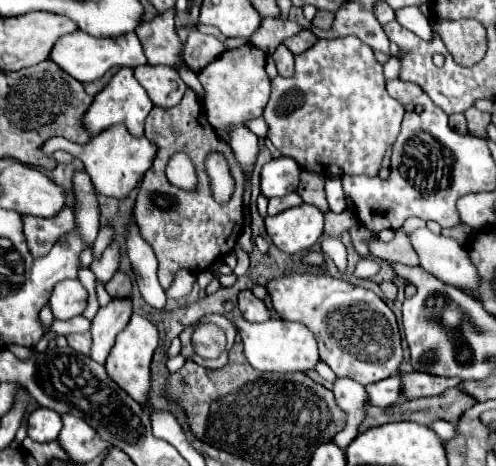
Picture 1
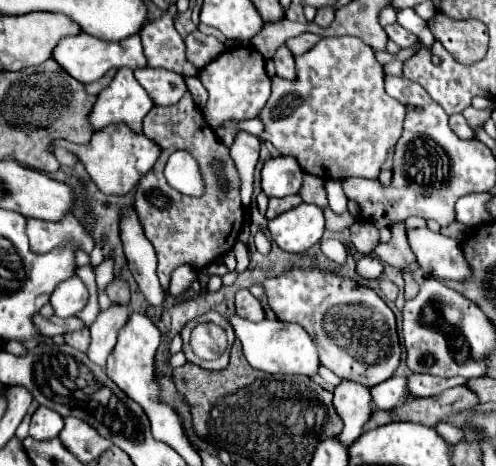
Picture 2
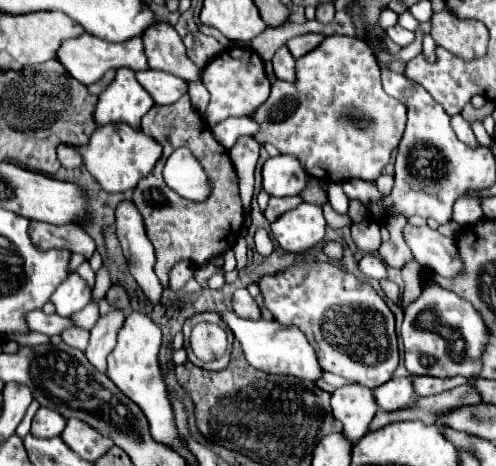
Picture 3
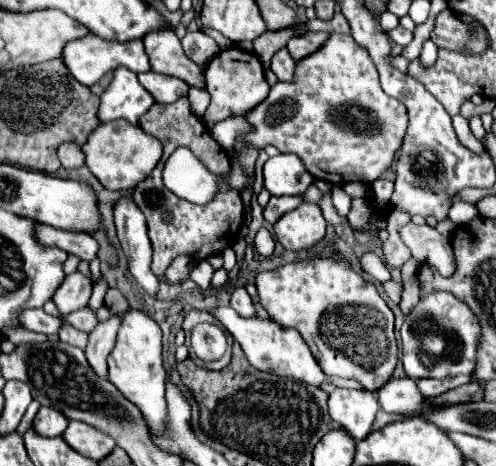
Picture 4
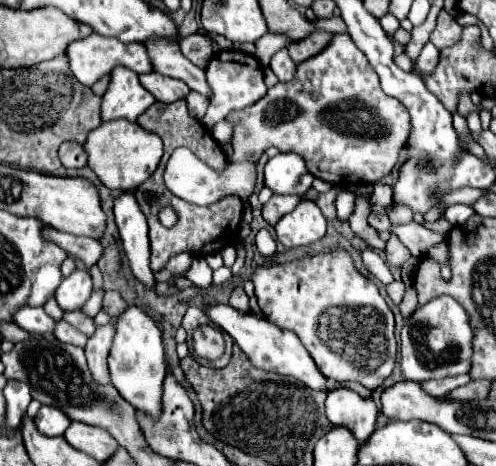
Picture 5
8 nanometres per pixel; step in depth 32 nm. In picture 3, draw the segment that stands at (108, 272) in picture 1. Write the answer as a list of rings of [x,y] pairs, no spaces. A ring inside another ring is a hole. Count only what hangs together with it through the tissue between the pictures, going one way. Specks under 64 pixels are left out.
[[[102,266],[98,272],[96,272],[96,288],[94,288],[94,298],[96,302],[106,294],[106,290],[110,288],[112,284],[112,278],[110,278],[110,270],[106,266]]]

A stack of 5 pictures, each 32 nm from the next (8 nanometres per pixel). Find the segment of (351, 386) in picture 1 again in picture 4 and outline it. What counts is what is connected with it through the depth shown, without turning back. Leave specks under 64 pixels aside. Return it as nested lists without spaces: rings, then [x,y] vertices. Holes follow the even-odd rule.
[[[336,388],[330,398],[330,416],[358,442],[370,434],[370,426],[378,412],[378,402],[370,390]]]

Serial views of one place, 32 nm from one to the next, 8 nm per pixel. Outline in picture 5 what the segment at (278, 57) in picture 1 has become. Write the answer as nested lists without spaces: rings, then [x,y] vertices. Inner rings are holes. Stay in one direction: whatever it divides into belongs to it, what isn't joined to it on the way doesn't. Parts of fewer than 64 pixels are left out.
[[[286,48],[278,50],[278,52],[272,56],[270,68],[272,68],[272,72],[278,76],[280,82],[290,82],[290,80],[294,78],[294,72],[296,72],[296,64],[294,64],[292,58],[288,56],[288,50],[286,50]]]

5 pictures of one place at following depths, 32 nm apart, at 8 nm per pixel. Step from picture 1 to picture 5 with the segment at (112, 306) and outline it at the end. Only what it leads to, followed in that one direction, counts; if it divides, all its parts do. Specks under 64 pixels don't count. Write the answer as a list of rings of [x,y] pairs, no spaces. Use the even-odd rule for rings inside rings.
[[[112,318],[108,324],[98,326],[96,332],[88,338],[86,344],[86,358],[88,358],[88,368],[92,372],[92,376],[96,378],[96,382],[100,384],[108,384],[108,366],[106,366],[106,358],[108,352],[112,348],[112,340],[116,334],[116,318]]]

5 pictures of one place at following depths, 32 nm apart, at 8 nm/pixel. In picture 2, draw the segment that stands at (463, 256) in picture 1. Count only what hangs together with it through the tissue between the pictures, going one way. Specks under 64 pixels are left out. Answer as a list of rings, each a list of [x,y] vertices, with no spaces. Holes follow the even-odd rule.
[[[416,228],[408,232],[408,242],[424,272],[452,282],[468,282],[472,278],[472,268],[454,238]]]

